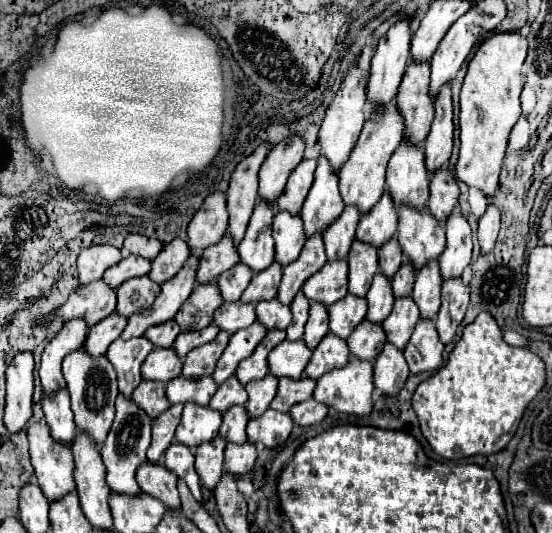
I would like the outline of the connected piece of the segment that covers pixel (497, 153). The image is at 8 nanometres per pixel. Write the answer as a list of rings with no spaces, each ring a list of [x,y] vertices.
[[[520,31],[500,33],[486,39],[468,65],[460,93],[460,157],[456,177],[468,187],[480,189],[488,199],[498,191],[498,177],[508,149],[508,135],[520,117],[522,63],[526,59],[526,37]]]

